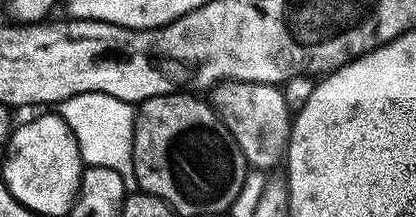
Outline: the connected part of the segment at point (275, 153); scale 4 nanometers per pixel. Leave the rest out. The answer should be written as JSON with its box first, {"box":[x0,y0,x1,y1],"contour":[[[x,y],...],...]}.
{"box":[207,81,291,171],"contour":[[[217,81],[212,86],[213,89],[207,94],[207,100],[211,108],[217,113],[218,119],[228,127],[229,134],[237,141],[237,146],[241,148],[241,153],[245,156],[246,162],[254,170],[269,171],[281,157],[284,156],[286,147],[289,143],[289,131],[291,128],[291,109],[285,102],[282,91],[275,85],[264,85],[254,81]]]}

